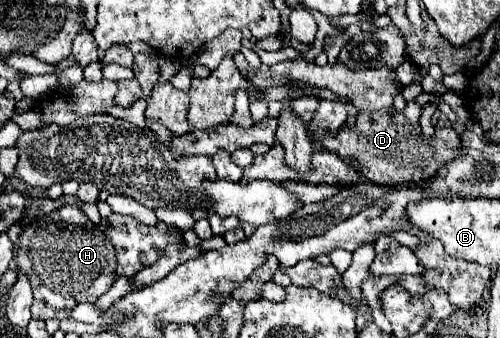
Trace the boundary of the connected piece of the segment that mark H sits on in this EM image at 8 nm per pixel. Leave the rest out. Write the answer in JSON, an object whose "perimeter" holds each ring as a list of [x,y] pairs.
{"perimeter":[[[64,206],[48,216],[34,216],[24,226],[16,250],[16,270],[20,274],[28,274],[28,280],[32,282],[32,317],[62,320],[70,315],[76,304],[96,302],[112,288],[112,282],[116,280],[116,256],[106,234],[90,220],[86,222],[86,216],[78,206]]]}

